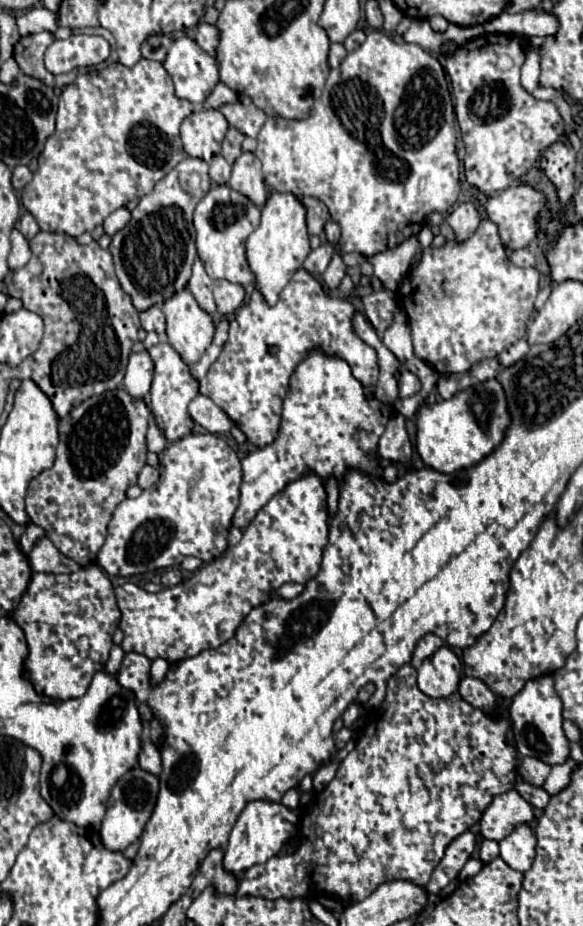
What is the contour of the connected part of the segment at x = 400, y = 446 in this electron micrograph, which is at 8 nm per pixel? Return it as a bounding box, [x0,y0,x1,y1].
[377,415,413,463]

